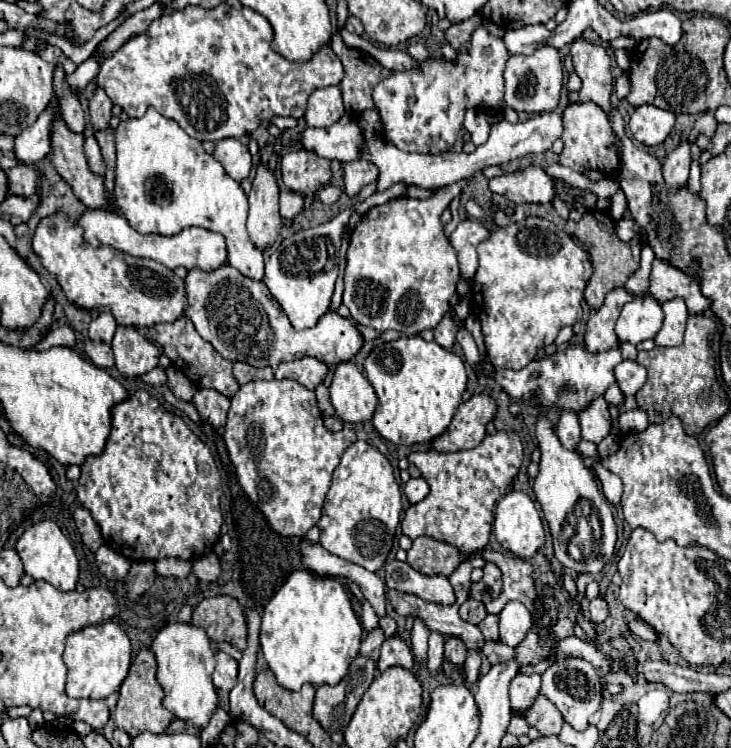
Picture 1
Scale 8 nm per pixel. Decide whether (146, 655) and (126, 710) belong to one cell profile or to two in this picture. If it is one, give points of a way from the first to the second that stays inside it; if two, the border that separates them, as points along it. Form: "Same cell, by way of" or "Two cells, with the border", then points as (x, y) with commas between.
Same cell, by way of (149, 664)

